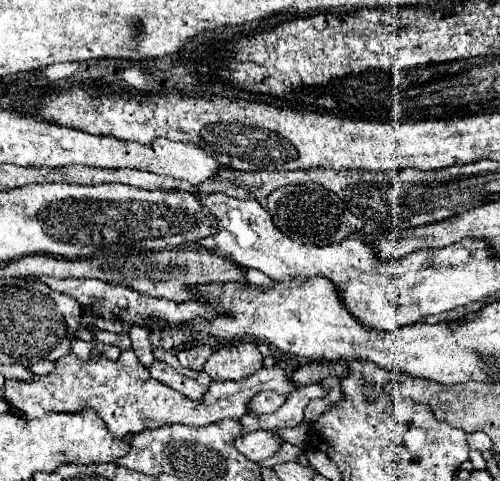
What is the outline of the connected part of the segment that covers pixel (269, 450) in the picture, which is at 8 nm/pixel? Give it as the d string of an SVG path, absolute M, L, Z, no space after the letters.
M256 430L256 432L250 432L246 436L240 436L238 440L234 440L234 446L238 452L242 452L252 462L264 460L280 448L280 444L266 430Z

